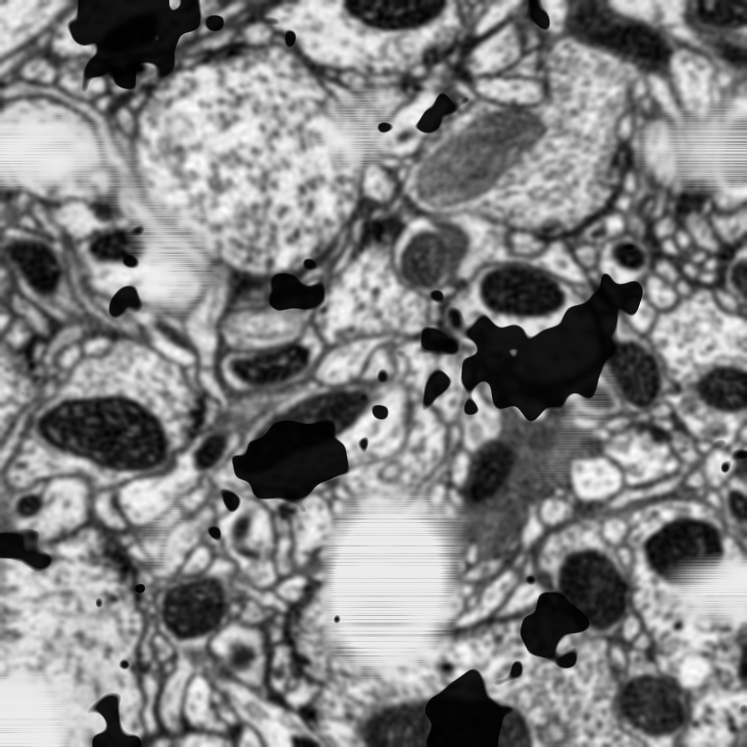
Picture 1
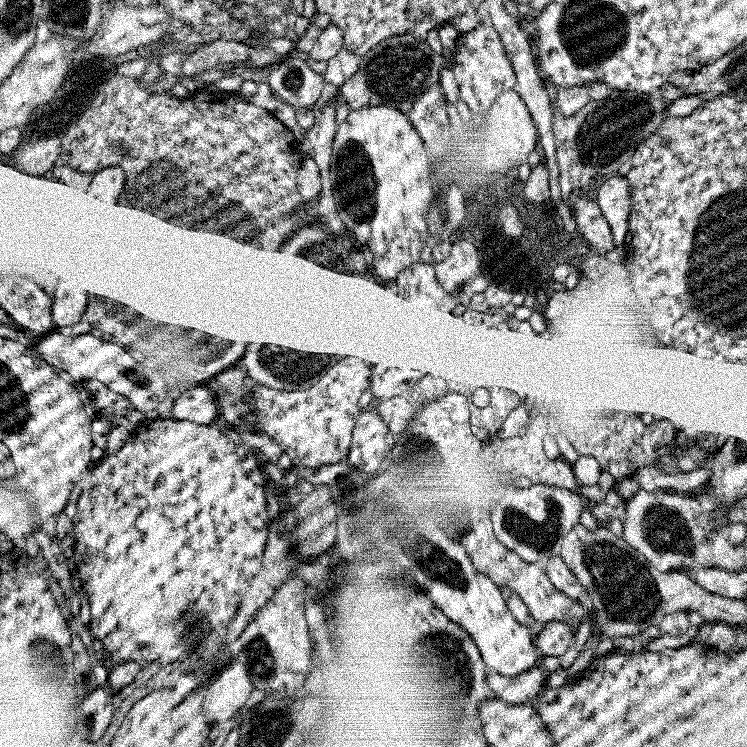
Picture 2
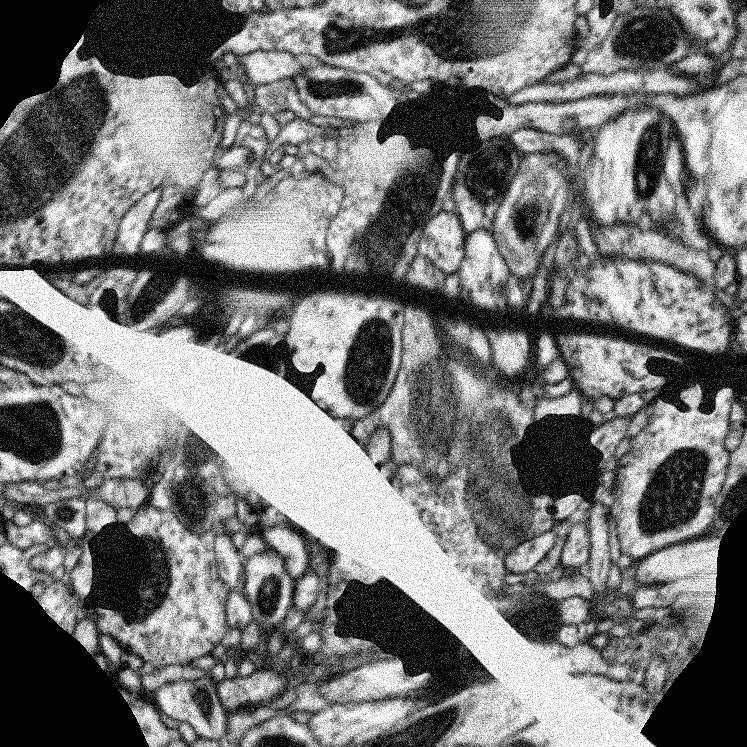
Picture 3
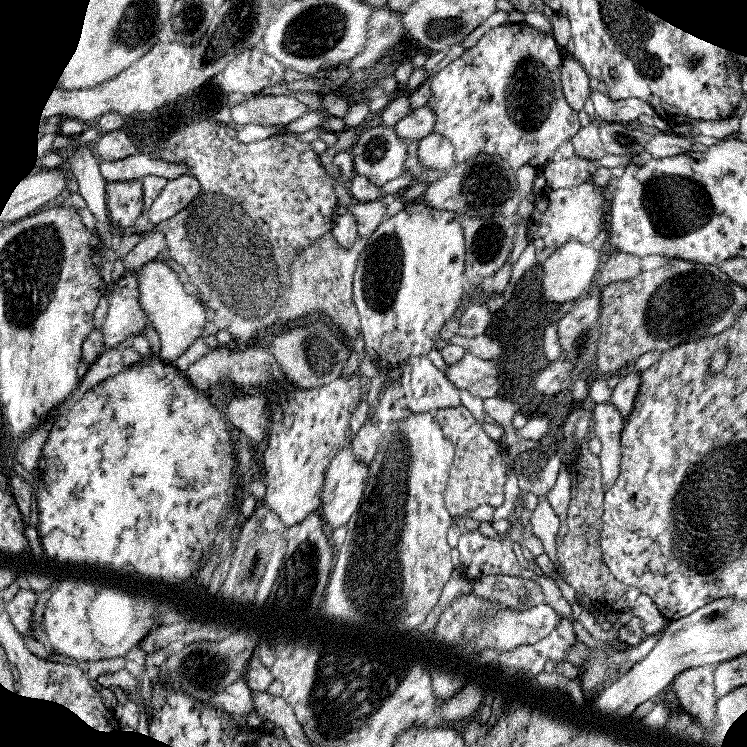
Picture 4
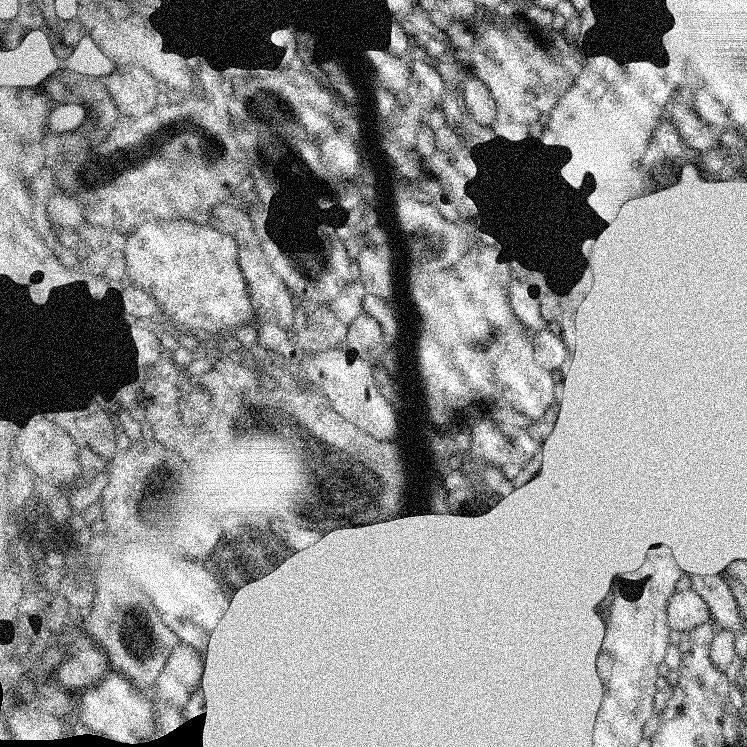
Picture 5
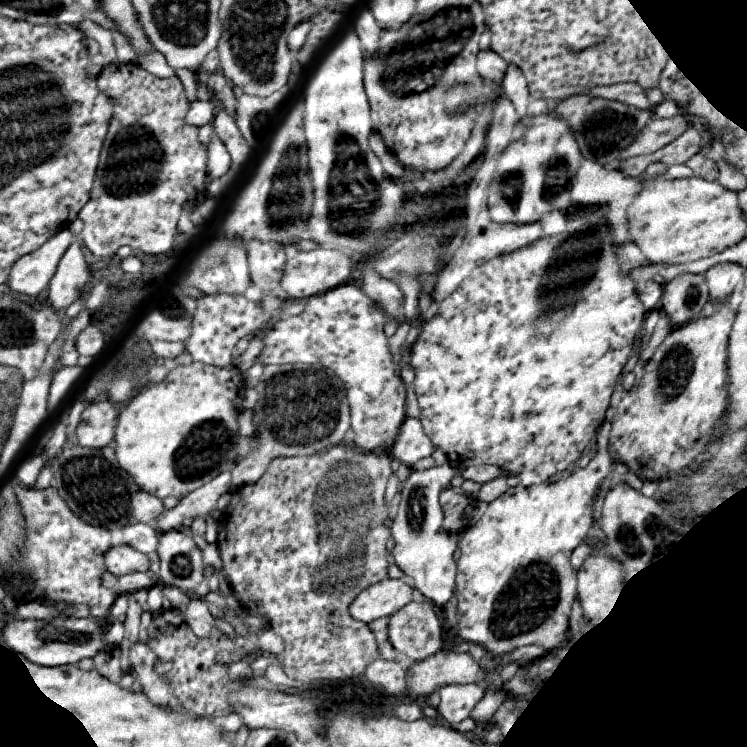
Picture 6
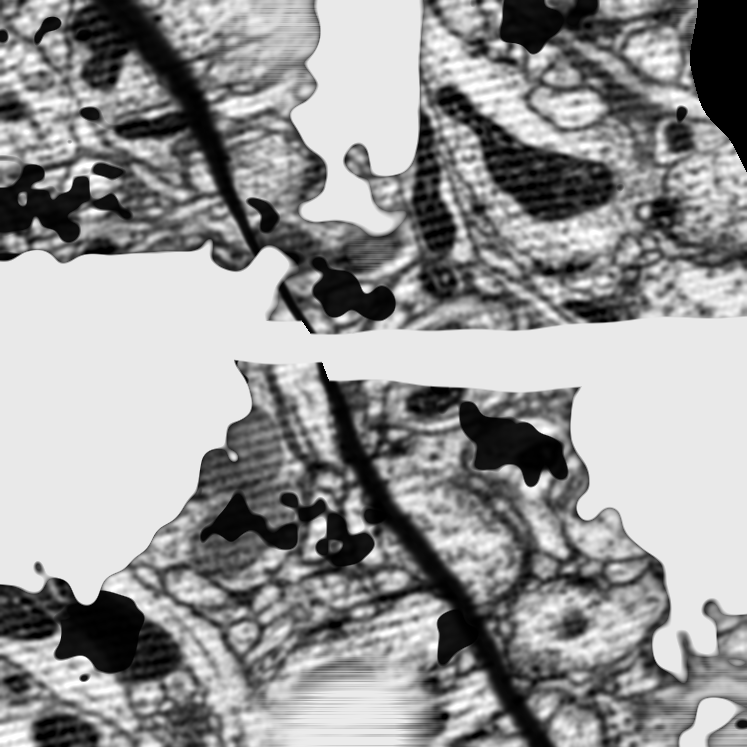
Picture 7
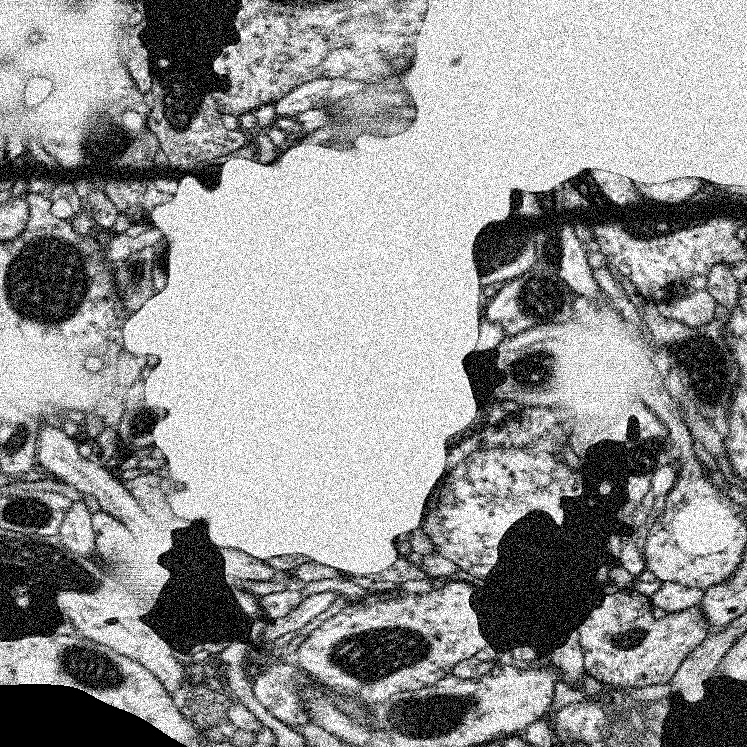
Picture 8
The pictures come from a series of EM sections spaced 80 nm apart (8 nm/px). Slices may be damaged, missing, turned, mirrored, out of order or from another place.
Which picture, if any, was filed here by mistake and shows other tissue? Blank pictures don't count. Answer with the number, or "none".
5

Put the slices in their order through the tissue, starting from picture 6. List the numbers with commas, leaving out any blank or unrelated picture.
6, 2, 1, 4, 3, 8, 7

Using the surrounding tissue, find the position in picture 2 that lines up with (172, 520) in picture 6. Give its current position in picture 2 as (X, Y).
(327, 105)

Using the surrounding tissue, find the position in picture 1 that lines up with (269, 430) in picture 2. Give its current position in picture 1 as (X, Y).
(358, 255)

